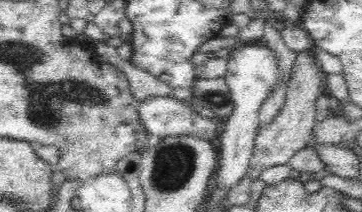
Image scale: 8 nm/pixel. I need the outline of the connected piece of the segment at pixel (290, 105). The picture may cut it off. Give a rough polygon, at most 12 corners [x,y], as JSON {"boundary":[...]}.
{"boundary":[[297,52],[285,103],[258,129],[248,177],[309,147],[328,78]]}

